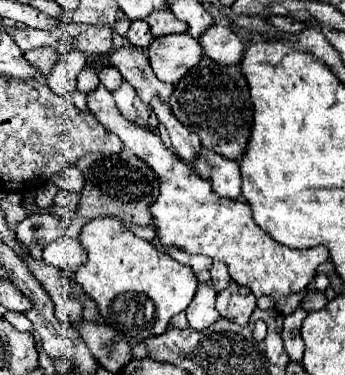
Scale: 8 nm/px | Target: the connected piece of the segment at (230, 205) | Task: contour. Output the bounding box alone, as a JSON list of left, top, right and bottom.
[86,84,328,298]

